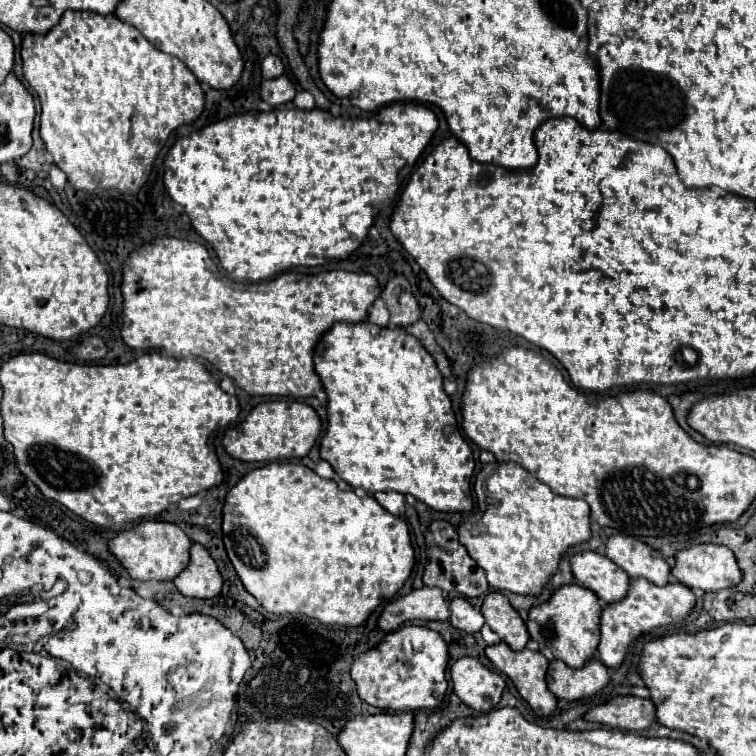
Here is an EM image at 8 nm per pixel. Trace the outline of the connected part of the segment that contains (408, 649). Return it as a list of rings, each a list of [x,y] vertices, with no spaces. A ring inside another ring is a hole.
[[[403,625],[398,631],[388,633],[378,647],[362,653],[352,663],[350,675],[356,681],[360,699],[376,709],[392,713],[420,709],[432,711],[442,705],[448,689],[448,681],[444,677],[448,659],[448,643],[440,633],[428,627]]]

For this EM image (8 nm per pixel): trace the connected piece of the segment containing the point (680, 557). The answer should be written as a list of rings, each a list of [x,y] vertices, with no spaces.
[[[692,545],[676,553],[672,575],[690,589],[720,591],[736,587],[742,581],[742,571],[734,553],[724,545]]]

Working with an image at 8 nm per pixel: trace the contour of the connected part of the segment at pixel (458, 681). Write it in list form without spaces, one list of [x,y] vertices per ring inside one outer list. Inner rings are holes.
[[[474,657],[458,659],[450,669],[450,677],[454,693],[478,713],[496,709],[506,689],[504,677],[490,671]]]

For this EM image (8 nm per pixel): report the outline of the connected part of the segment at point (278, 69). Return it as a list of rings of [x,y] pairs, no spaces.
[[[268,55],[262,61],[262,75],[264,79],[276,79],[280,75],[284,75],[284,63],[278,55]]]

